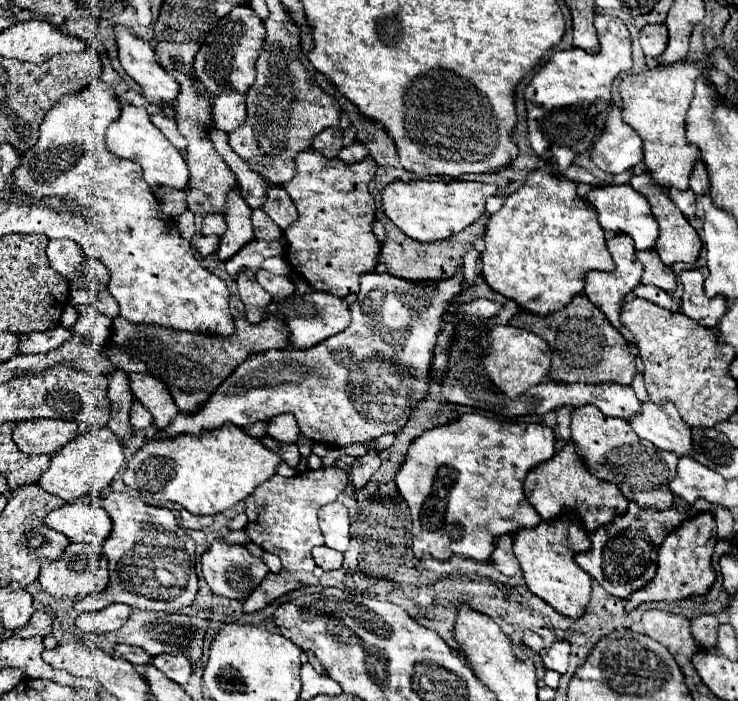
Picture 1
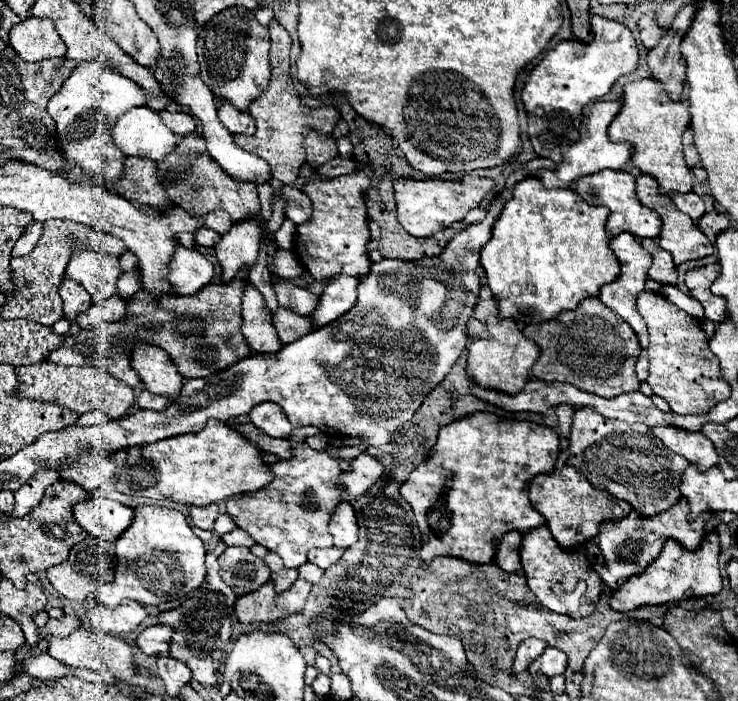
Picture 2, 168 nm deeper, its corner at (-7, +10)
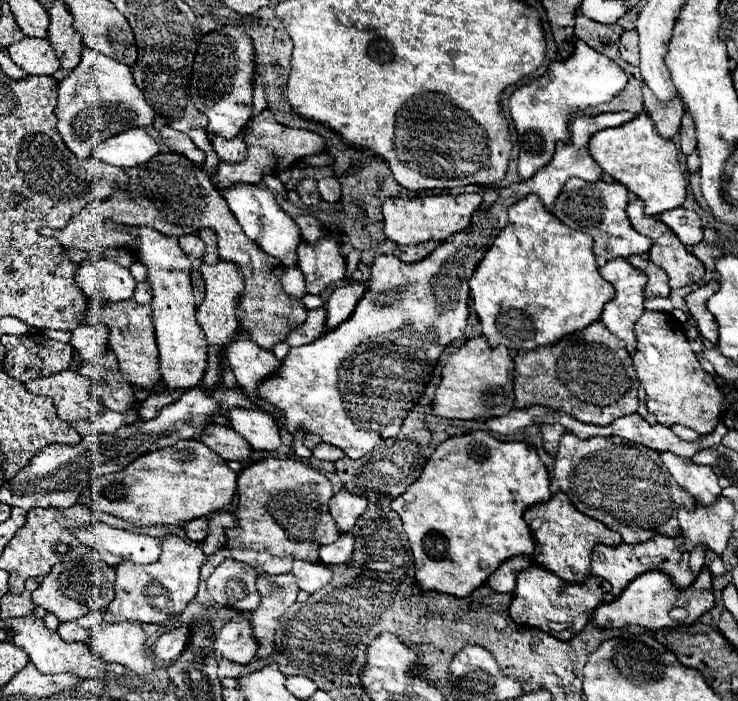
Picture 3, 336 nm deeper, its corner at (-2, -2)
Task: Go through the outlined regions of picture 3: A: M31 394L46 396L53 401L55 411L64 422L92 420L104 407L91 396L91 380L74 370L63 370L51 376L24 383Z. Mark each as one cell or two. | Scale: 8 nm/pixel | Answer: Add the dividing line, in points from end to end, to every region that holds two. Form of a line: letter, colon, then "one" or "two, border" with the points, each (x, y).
A: one

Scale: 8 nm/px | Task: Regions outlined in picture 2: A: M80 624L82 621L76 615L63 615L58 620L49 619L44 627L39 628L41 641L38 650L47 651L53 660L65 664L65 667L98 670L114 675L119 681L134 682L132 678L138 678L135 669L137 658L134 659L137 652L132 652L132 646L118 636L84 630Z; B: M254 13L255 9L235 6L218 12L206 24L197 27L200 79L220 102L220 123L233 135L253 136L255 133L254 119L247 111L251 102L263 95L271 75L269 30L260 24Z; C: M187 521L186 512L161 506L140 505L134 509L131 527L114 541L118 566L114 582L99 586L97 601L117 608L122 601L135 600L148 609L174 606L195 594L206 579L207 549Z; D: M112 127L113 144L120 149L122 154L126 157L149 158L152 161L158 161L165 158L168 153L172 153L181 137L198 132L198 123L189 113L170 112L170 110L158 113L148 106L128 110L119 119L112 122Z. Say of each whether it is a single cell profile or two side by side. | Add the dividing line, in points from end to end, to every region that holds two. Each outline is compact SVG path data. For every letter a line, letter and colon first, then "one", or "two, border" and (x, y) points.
A: two, border (80, 628), (78, 627), (65, 636), (49, 635), (46, 638), (47, 650)
B: two, border (220, 102), (228, 102), (238, 110), (246, 112)
C: one
D: two, border (159, 112), (161, 121), (173, 133), (181, 136)

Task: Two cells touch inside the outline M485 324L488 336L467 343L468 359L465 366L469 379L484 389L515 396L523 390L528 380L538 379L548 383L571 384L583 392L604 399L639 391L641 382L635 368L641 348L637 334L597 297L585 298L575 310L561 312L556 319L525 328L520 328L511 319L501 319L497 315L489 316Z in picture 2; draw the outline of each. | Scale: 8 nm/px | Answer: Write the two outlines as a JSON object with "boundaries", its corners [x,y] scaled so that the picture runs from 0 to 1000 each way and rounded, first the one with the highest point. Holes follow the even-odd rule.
{"boundaries":[[[[809,424],[793,425],[779,442],[760,445],[753,455],[713,465],[707,472],[713,482],[728,491],[732,502],[732,508],[718,526],[720,541],[774,548],[790,559],[818,569],[866,558],[869,545],[862,536],[860,525],[869,496],[863,476],[856,472],[851,461],[846,461],[835,445],[822,439]]],[[[667,449],[657,462],[661,479],[633,489],[634,512],[630,524],[634,538],[656,555],[698,565],[720,541],[718,526],[732,508],[730,495],[713,482],[707,468],[692,455],[679,455],[673,449]]]]}

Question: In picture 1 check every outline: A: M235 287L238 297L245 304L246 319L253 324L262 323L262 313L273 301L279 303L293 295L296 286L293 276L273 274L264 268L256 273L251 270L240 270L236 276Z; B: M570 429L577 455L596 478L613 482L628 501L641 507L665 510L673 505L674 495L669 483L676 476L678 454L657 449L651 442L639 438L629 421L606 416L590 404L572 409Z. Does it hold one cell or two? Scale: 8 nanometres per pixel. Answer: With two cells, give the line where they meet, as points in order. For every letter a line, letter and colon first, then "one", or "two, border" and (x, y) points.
A: two, border (256, 273), (256, 281), (271, 296), (272, 301)
B: one

